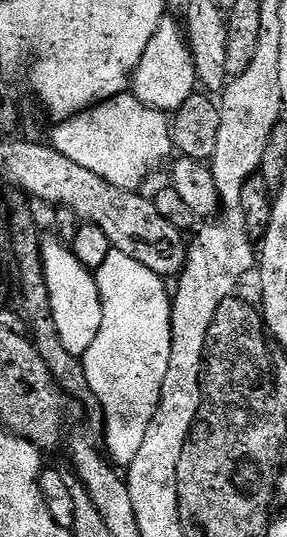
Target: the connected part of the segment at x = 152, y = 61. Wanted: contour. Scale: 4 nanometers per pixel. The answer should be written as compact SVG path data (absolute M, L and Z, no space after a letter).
M165 17L159 24L143 60L139 60L137 71L131 75L131 93L145 106L162 112L178 110L182 104L198 89L197 73L189 44L185 40L182 27L172 22L172 17Z

